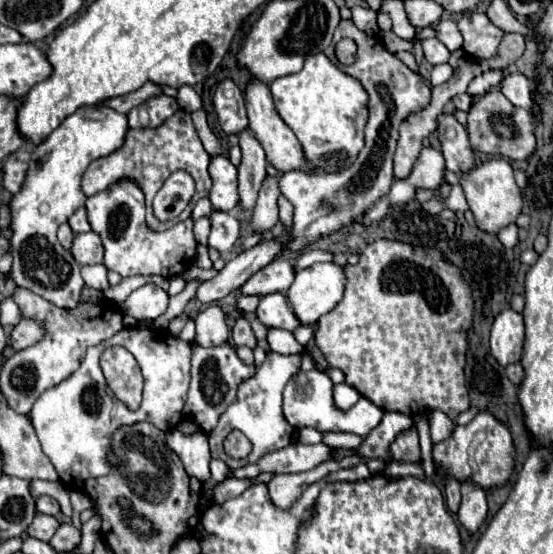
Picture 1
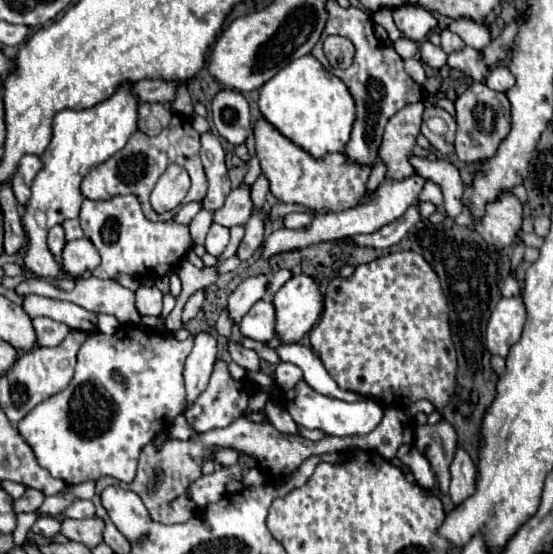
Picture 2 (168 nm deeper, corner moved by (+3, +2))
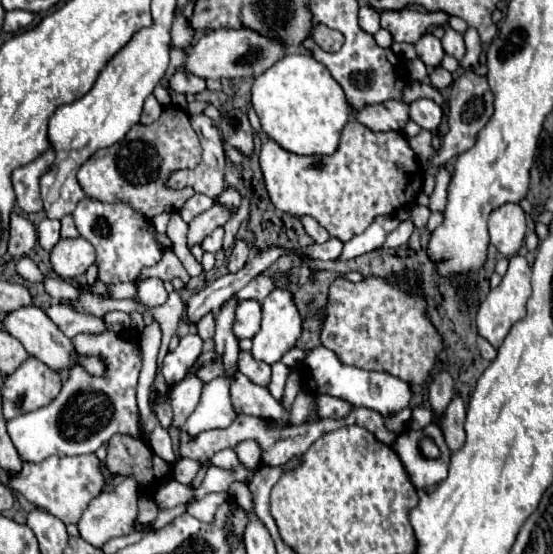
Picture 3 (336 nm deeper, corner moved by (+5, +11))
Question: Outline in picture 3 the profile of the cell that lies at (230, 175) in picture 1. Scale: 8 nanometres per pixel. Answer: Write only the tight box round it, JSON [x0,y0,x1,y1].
[166,115,224,199]

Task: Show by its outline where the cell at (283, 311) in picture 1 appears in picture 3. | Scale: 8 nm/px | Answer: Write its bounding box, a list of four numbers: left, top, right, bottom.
[234,299,262,339]

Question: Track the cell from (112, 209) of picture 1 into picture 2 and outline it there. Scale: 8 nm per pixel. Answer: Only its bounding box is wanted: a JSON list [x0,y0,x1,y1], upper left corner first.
[80,196,192,280]

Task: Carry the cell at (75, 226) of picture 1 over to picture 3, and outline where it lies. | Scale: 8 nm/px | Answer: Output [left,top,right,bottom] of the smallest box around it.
[60,215,80,239]

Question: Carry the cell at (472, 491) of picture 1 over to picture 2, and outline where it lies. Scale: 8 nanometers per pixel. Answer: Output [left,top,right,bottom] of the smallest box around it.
[450,446,476,504]

